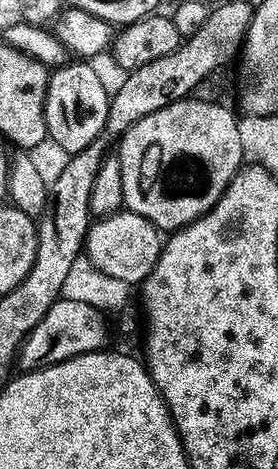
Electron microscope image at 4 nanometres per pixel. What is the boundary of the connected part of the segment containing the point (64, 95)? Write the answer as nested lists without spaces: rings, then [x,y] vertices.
[[[68,63],[56,68],[50,74],[47,87],[47,132],[50,140],[56,141],[67,152],[67,155],[85,151],[85,147],[89,147],[89,143],[93,143],[105,131],[105,123],[109,119],[111,98],[101,87],[101,82],[97,79],[97,74],[90,63]]]

